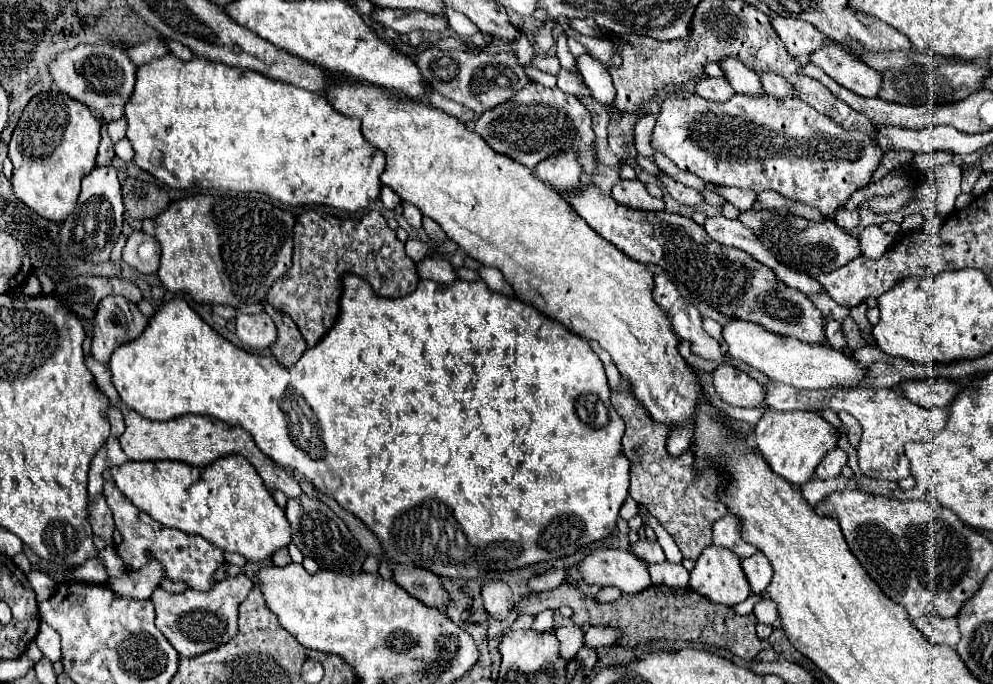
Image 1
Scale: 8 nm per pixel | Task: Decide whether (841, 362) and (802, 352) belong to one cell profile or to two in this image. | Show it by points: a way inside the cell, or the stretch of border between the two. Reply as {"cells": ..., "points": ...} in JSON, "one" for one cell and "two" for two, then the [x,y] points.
{"cells":"one","points":[[822,357]]}

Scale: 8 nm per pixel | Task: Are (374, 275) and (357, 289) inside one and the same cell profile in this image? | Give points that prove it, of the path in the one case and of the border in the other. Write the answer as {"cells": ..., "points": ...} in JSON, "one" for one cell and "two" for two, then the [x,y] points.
{"cells":"two","points":[[335,322],[339,316],[340,298],[343,294],[342,280],[348,274],[364,279],[379,297],[396,299],[409,295]]}

